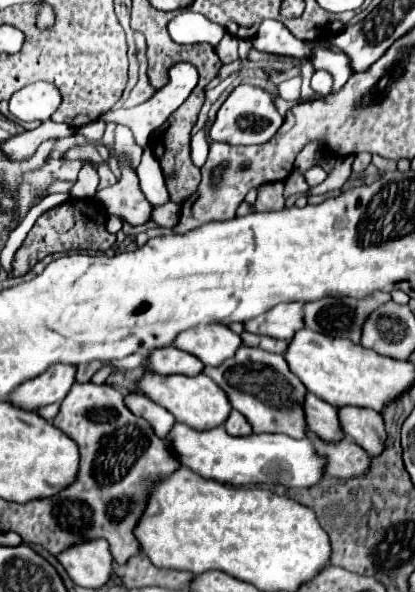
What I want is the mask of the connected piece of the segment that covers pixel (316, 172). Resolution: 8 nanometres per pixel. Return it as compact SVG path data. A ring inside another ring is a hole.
M313 166L313 168L305 170L303 176L305 176L305 180L307 180L309 186L317 186L317 184L321 184L327 178L327 172L321 166Z

